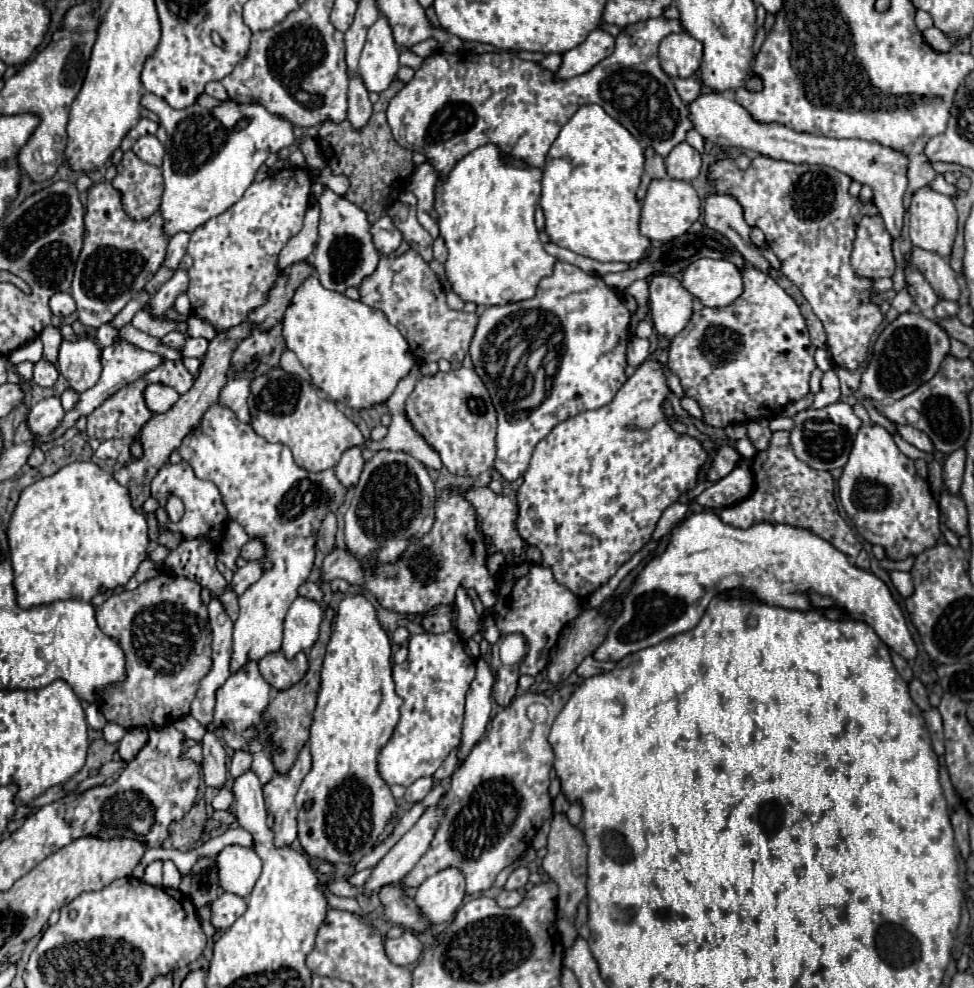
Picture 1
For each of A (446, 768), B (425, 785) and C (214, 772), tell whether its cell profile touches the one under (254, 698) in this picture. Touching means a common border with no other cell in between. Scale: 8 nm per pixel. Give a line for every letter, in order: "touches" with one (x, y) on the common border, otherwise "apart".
A: apart
B: apart
C: touches (219, 737)

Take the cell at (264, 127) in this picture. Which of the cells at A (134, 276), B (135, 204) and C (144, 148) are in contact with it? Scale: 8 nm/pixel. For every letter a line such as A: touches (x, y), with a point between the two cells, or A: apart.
A: touches (161, 226)
B: touches (163, 189)
C: touches (163, 156)

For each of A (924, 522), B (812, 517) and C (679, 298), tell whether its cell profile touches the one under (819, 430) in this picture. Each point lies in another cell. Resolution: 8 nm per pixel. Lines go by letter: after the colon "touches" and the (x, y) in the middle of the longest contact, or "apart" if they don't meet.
A: touches (852, 446)
B: touches (801, 459)
C: apart

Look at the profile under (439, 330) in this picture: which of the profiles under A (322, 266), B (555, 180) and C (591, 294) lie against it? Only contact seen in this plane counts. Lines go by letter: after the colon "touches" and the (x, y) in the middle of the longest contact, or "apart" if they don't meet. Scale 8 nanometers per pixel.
A: touches (371, 273)
B: apart
C: touches (472, 336)

